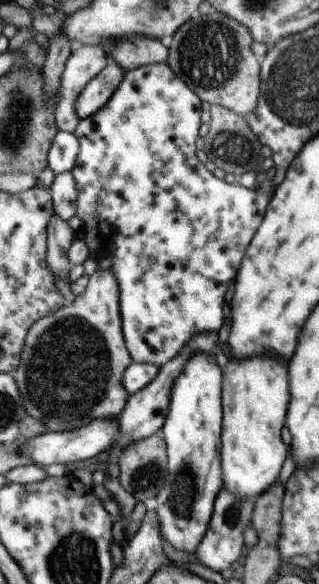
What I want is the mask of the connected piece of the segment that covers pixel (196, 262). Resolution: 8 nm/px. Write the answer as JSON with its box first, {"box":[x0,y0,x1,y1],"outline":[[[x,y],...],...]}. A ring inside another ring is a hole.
{"box":[71,62,274,367],"outline":[[[166,62],[150,63],[135,69],[126,70],[122,82],[108,99],[108,102],[92,116],[80,119],[74,134],[79,142],[79,153],[76,166],[71,170],[76,181],[77,188],[77,215],[83,225],[79,234],[85,237],[89,246],[90,256],[100,259],[113,254],[114,259],[110,270],[115,274],[120,291],[121,327],[125,345],[134,363],[150,363],[161,367],[172,360],[181,348],[194,336],[200,333],[218,333],[222,320],[224,320],[224,300],[230,284],[230,280],[237,275],[242,259],[246,254],[246,248],[252,240],[258,226],[262,224],[262,218],[266,214],[270,198],[274,194],[274,180],[262,179],[255,189],[248,189],[241,185],[229,184],[224,179],[218,179],[214,173],[208,171],[202,162],[196,157],[196,138],[198,130],[202,126],[200,119],[202,114],[202,101],[186,86],[182,79],[174,74],[170,65]]]}

